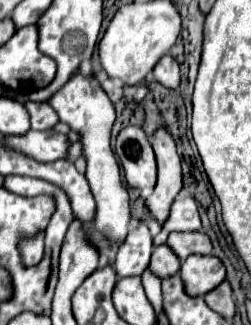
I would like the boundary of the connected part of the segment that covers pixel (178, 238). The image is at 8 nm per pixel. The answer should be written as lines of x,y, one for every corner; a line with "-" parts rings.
171,232
167,246
173,248
177,258
183,262
191,254
211,254
213,244
207,234
201,232

